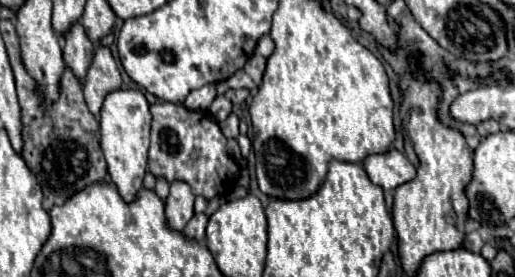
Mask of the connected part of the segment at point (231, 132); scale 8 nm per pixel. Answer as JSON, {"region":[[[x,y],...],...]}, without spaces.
{"region":[[[229,114],[227,120],[219,122],[221,126],[221,132],[225,134],[225,138],[237,138],[239,136],[239,120],[235,114]]]}

